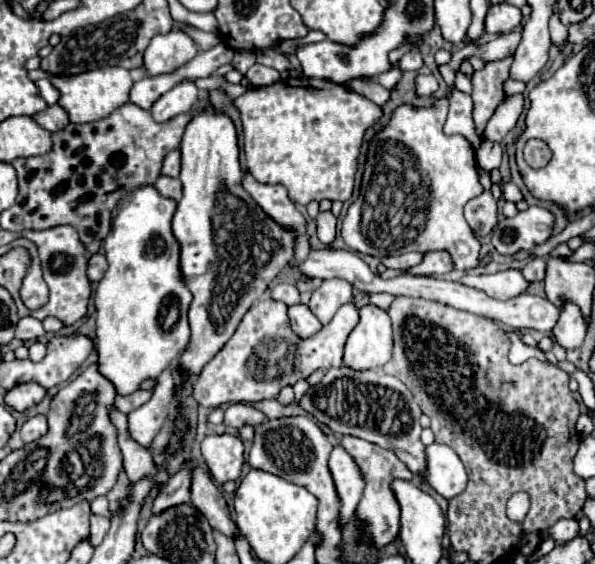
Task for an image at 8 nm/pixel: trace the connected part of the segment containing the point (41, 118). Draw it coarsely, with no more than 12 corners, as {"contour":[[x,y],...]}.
{"contour":[[60,104],[48,106],[34,120],[48,132],[68,126],[68,112]]}

